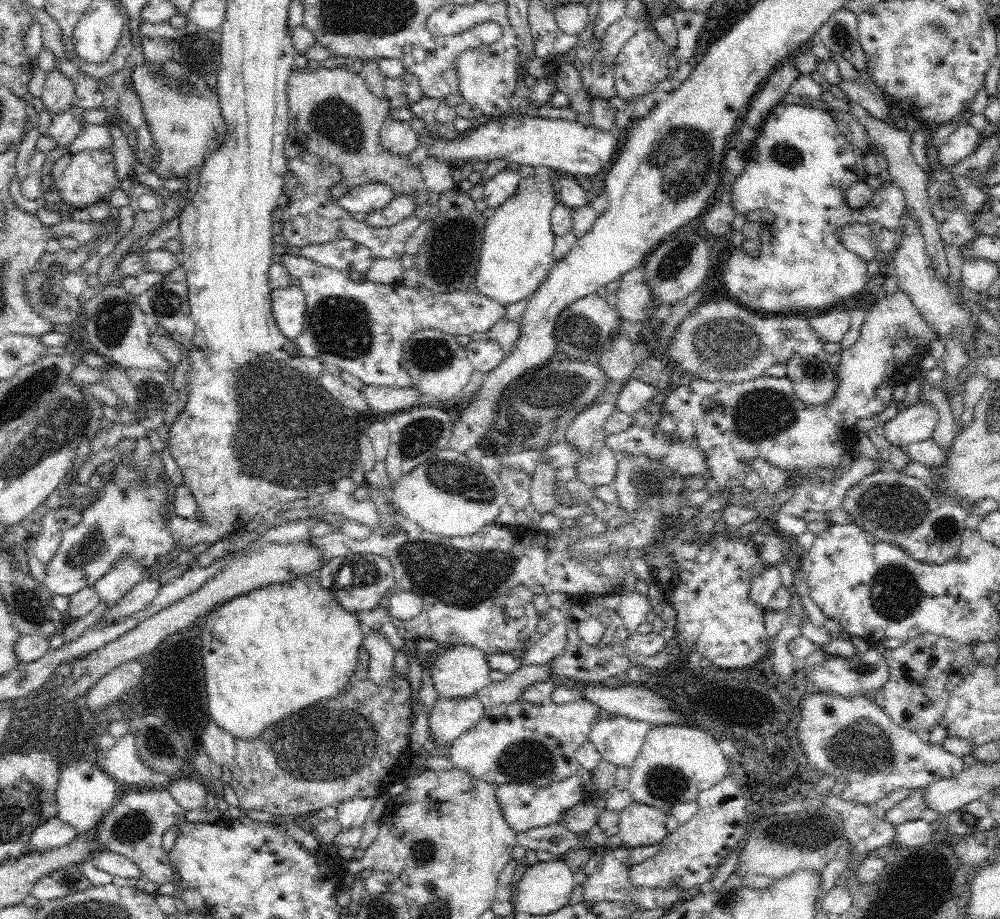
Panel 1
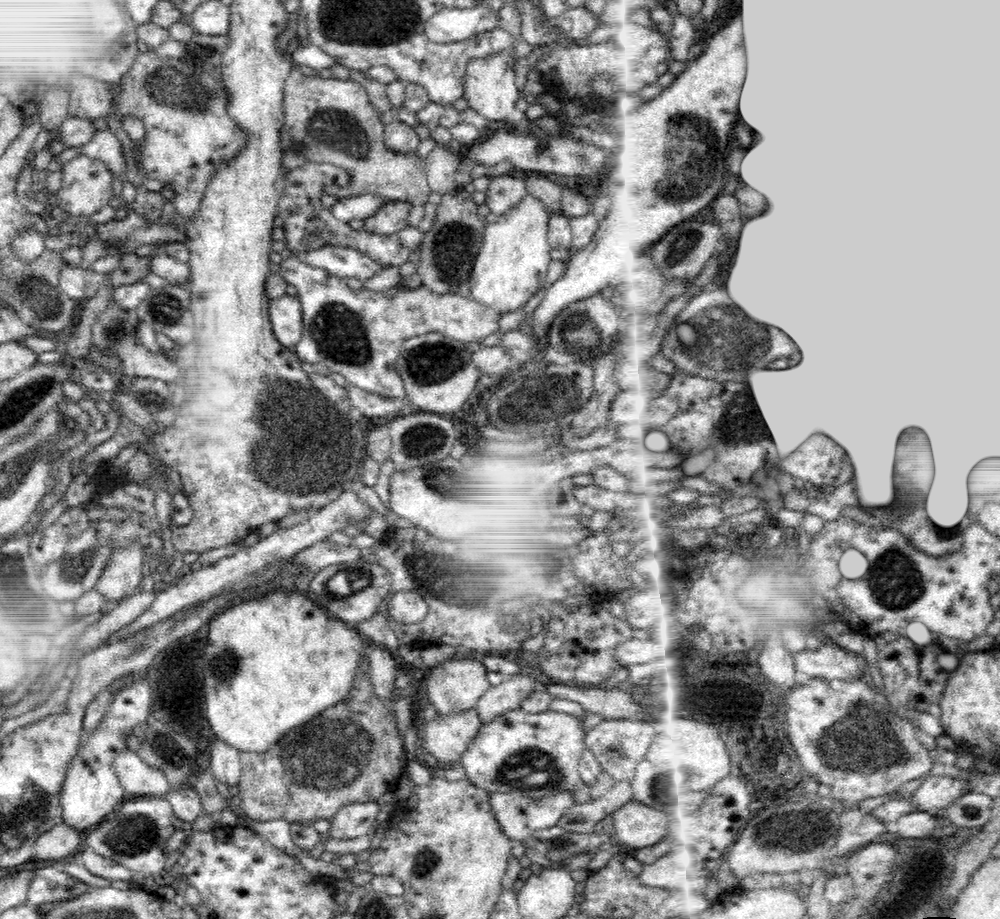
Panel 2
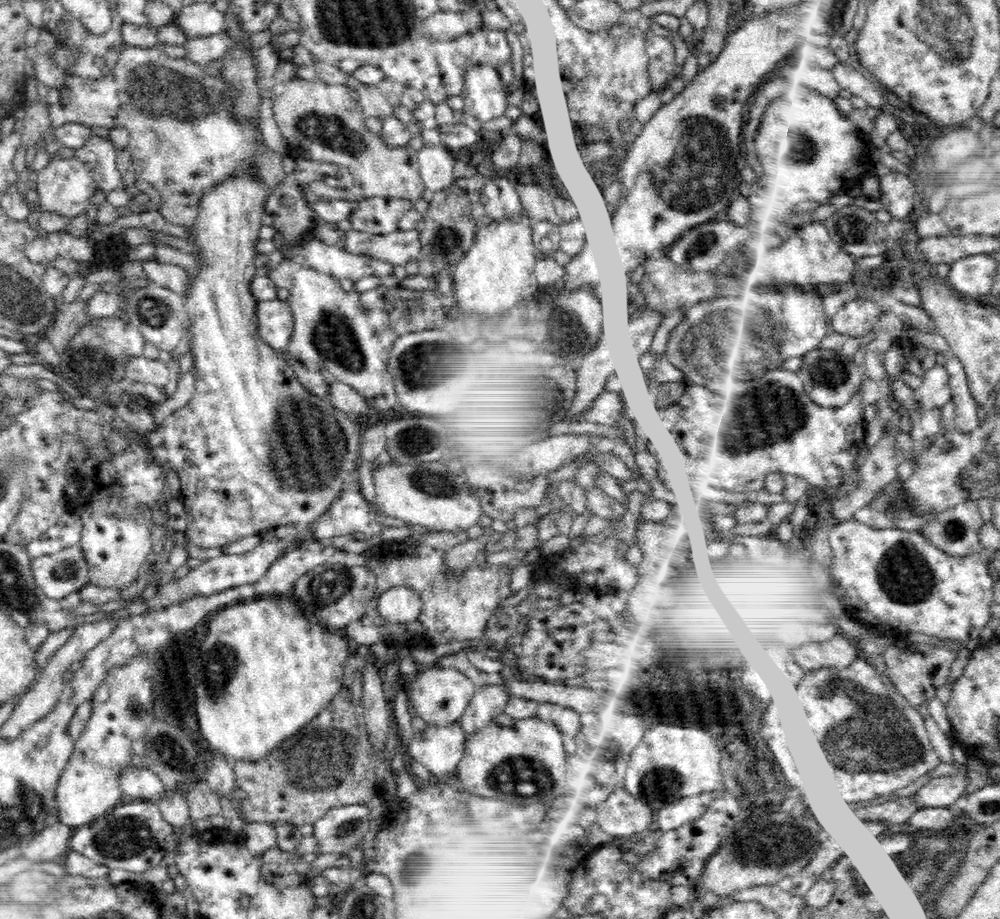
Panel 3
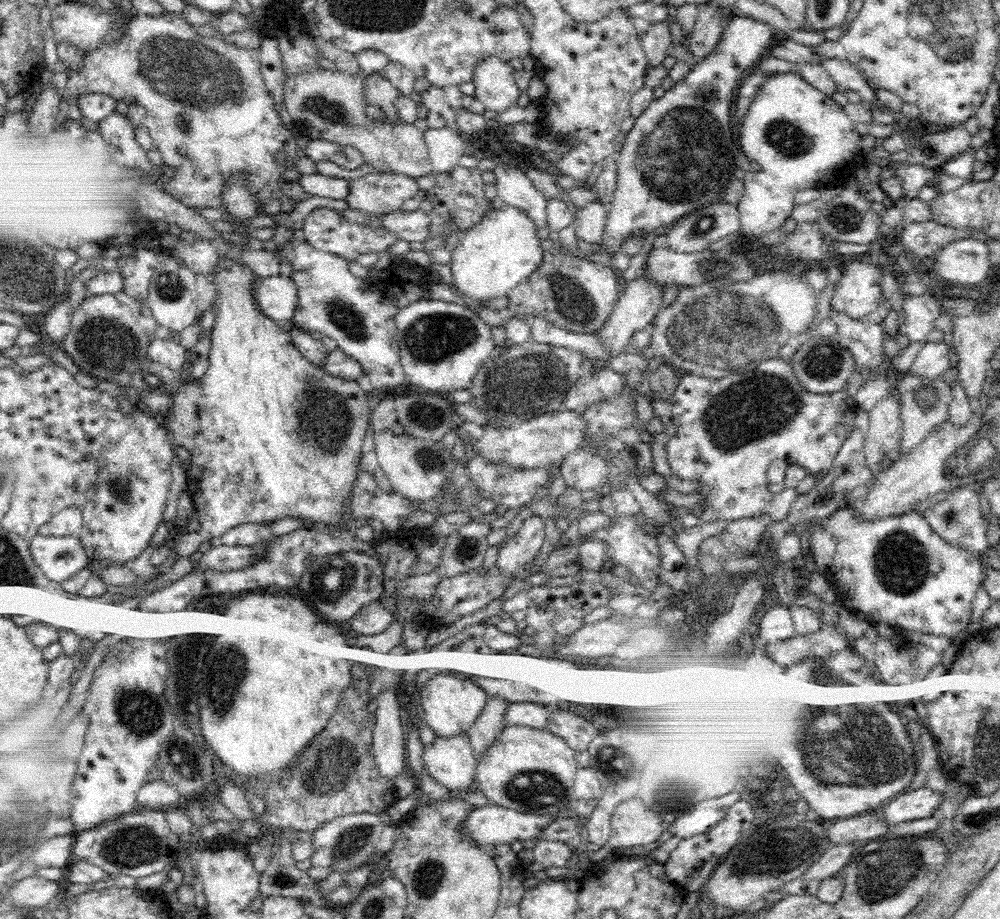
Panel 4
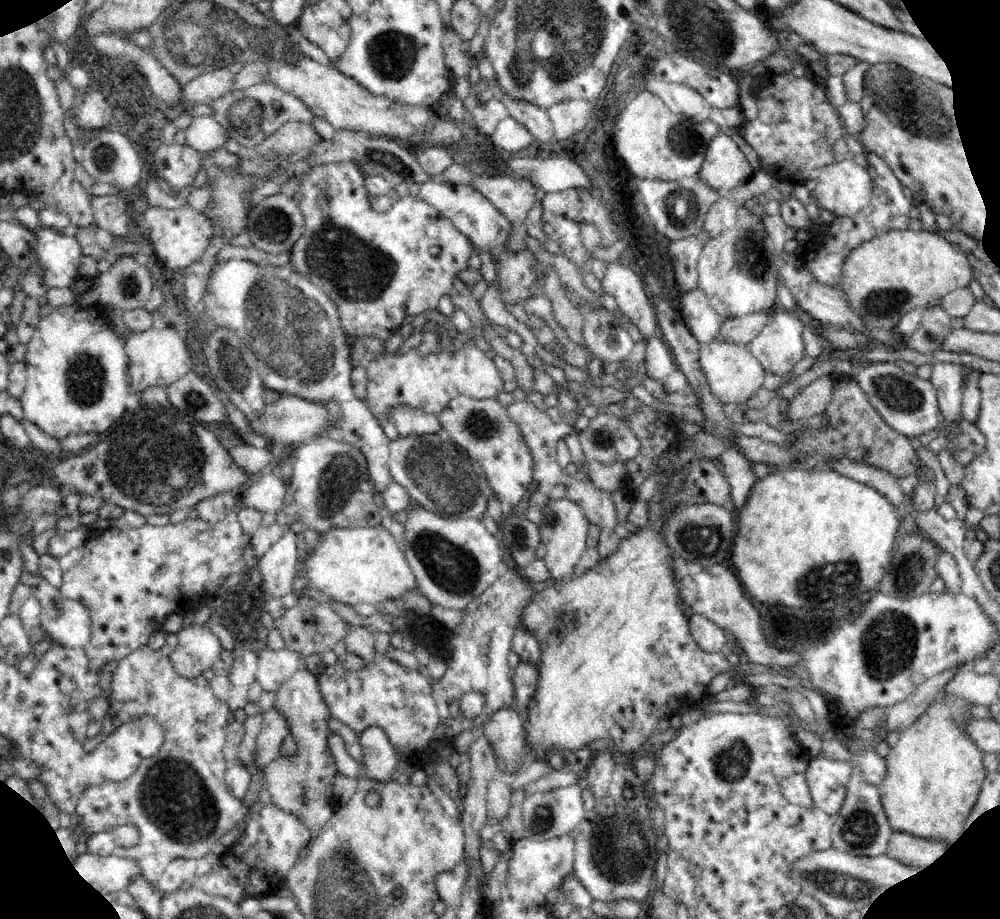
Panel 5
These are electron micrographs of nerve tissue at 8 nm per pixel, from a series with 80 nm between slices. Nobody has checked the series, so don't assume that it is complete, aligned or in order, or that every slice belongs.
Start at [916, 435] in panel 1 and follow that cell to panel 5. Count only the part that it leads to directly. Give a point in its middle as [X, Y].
[203, 133]

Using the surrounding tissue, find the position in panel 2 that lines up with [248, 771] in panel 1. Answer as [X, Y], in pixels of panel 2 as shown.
[248, 777]

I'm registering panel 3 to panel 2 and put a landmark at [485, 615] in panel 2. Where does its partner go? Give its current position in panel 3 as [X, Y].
[474, 617]

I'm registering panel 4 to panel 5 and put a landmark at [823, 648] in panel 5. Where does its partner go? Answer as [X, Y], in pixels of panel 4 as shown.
[169, 645]

